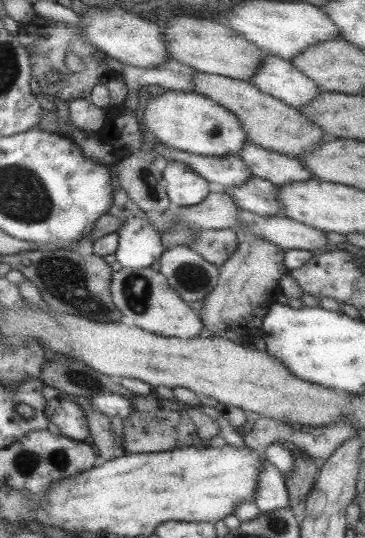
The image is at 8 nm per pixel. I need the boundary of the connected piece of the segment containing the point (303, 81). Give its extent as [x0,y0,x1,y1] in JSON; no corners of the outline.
[250,54,321,108]

